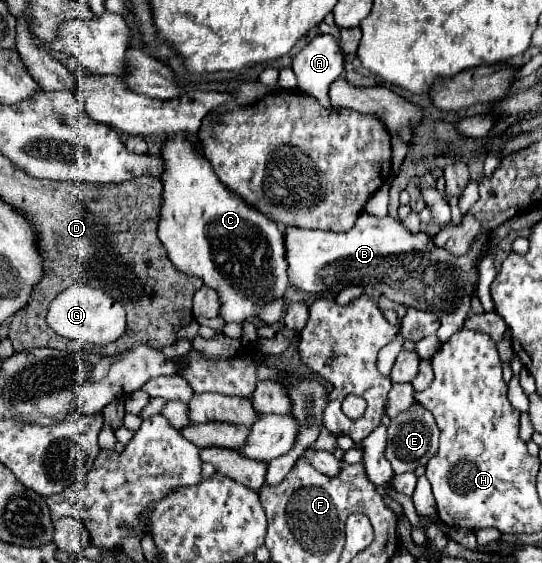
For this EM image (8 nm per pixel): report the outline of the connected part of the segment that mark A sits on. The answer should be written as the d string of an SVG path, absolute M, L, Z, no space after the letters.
M316 35L292 61L298 77L298 87L316 97L322 105L328 103L328 87L344 71L344 55L334 35Z

